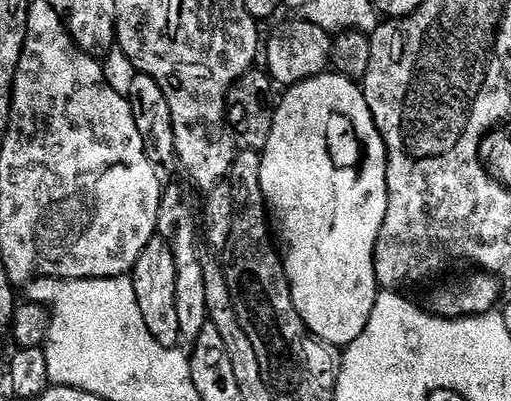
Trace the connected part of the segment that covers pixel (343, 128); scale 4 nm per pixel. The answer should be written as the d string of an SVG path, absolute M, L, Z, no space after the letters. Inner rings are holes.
M324 73L284 91L275 109L269 142L261 152L261 189L278 238L280 235L287 246L283 268L301 321L322 343L345 349L365 333L375 304L375 246L387 208L387 150L356 80Z

